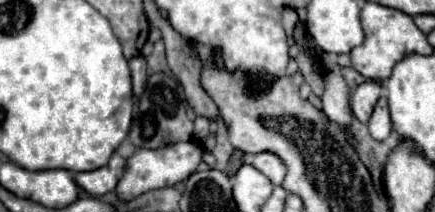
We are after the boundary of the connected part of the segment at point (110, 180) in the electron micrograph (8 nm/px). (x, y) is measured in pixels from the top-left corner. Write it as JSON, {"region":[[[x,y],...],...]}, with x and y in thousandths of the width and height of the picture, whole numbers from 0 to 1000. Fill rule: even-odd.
{"region":[[[264,717],[241,783],[232,783],[223,802],[209,802],[209,811],[177,811],[172,821],[172,858],[200,915],[237,925],[237,915],[264,896],[269,858],[283,830],[283,792],[287,792],[287,745]]]}

